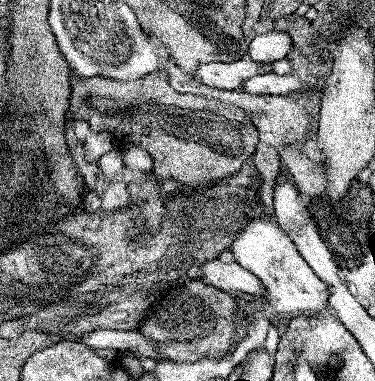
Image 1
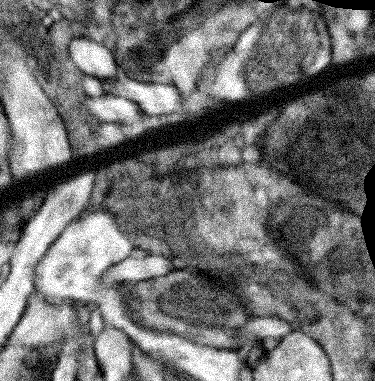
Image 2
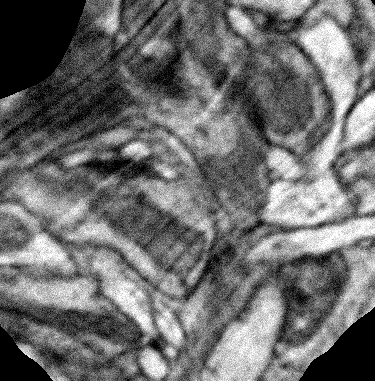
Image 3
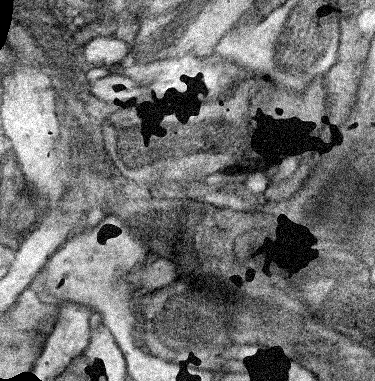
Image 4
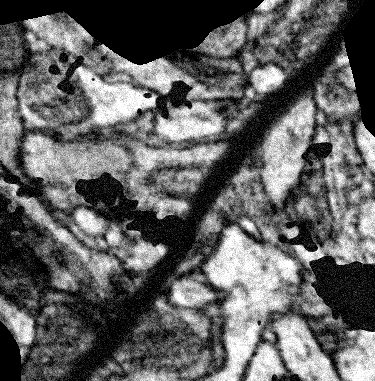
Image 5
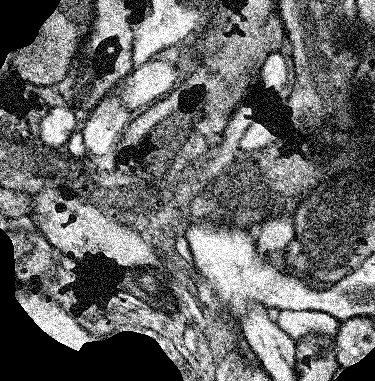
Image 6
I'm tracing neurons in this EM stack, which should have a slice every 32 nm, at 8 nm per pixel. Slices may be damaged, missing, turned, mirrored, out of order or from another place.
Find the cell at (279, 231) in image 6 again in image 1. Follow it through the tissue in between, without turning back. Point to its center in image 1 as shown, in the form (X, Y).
(230, 278)

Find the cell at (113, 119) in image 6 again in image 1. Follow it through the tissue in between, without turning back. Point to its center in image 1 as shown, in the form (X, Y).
(267, 84)

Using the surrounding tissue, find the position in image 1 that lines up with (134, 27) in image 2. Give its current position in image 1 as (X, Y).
(226, 15)

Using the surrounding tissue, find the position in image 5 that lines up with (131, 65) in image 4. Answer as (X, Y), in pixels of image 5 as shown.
(247, 96)

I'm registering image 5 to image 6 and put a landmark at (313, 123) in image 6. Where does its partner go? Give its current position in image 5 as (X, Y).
(122, 292)

